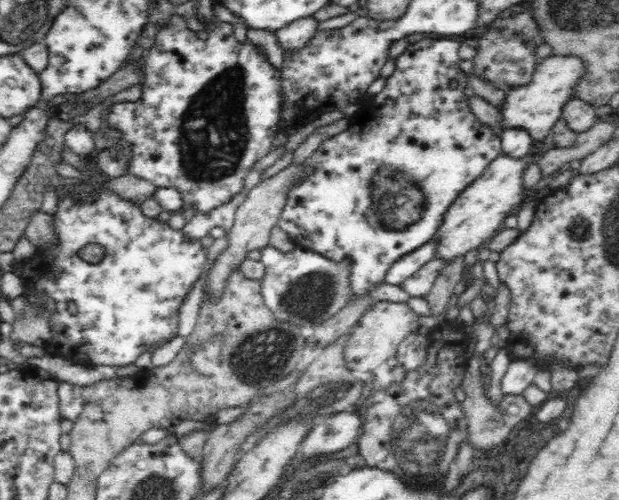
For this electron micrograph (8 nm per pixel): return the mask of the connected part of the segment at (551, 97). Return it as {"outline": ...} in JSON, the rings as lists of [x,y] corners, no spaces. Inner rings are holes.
{"outline":[[[552,56],[538,64],[532,80],[525,87],[517,87],[505,93],[504,104],[499,107],[502,115],[501,130],[523,129],[531,139],[543,140],[549,130],[561,119],[563,108],[572,98],[578,81],[585,76],[585,65],[581,57]]]}

